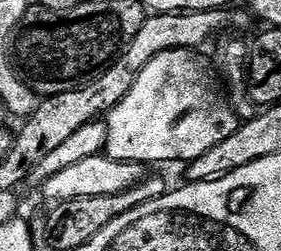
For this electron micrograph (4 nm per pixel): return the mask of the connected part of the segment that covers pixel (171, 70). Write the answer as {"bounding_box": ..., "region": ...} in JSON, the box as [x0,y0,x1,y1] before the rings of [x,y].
{"bounding_box":[105,50,240,165],"region":[[[193,50],[169,51],[160,53],[136,77],[132,89],[105,116],[106,150],[105,154],[116,161],[136,161],[143,165],[150,163],[182,163],[188,165],[196,157],[204,157],[212,145],[220,145],[227,137],[232,137],[240,126],[240,118],[232,104],[226,100],[224,92],[218,88],[219,76],[210,72],[210,67]]]}

